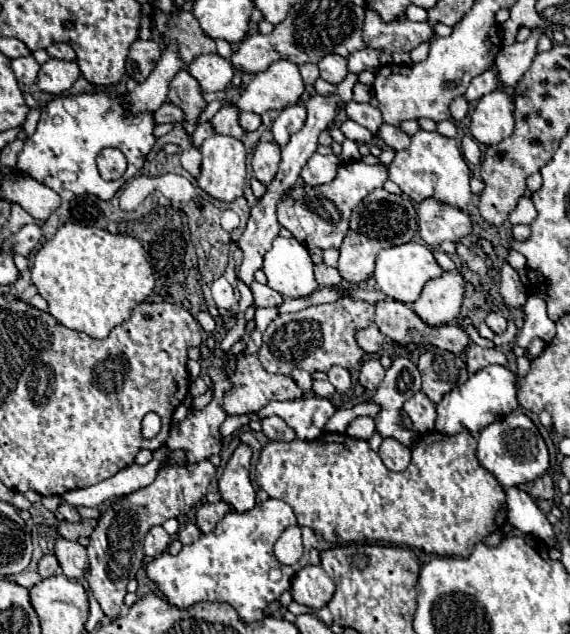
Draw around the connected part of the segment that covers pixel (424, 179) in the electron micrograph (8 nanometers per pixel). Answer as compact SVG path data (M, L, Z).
M417 131L411 137L411 145L403 151L397 151L393 163L389 165L389 179L395 181L401 191L417 205L425 199L437 199L439 203L465 209L473 197L469 189L469 167L461 155L461 149L457 147L457 141L443 137L437 131Z

